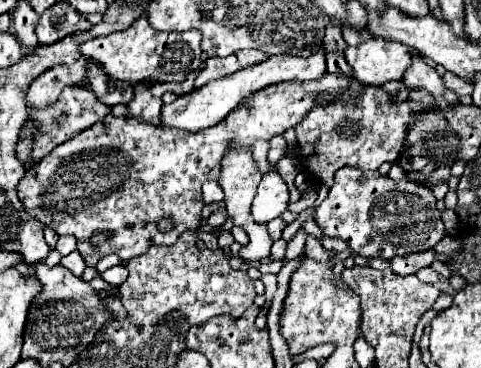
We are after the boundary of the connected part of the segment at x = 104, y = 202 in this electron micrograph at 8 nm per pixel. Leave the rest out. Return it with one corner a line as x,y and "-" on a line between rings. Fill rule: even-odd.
322,75
318,81
312,83
278,83
270,85
252,97
240,107
236,107
226,119
222,119
218,125
198,131
198,133
186,133
180,129
166,129
158,125
148,125
132,117
112,117
106,115
102,121
94,123
90,129
84,129
82,133
74,135
70,141
58,145
50,155
46,155
38,165
32,165
22,181
18,183
18,197
26,211
30,211
32,217
38,217
44,225
50,225
58,235
74,235
78,241
78,251
82,253
86,265
94,267
104,255
116,253
120,259
130,261
134,257
140,257
154,245
170,245
174,243
182,231
196,229
202,219
202,183
210,179
218,179
222,171
222,159
224,155
234,149
240,151
242,145
250,149
256,141
268,141
276,135
282,135
288,127
294,127
306,113
320,105
316,99
322,93
334,95
346,89
346,81
350,77
340,75
-
170,217
174,221
174,227
166,233
158,229
160,219
-
94,233
112,233
106,241
100,245
92,245

